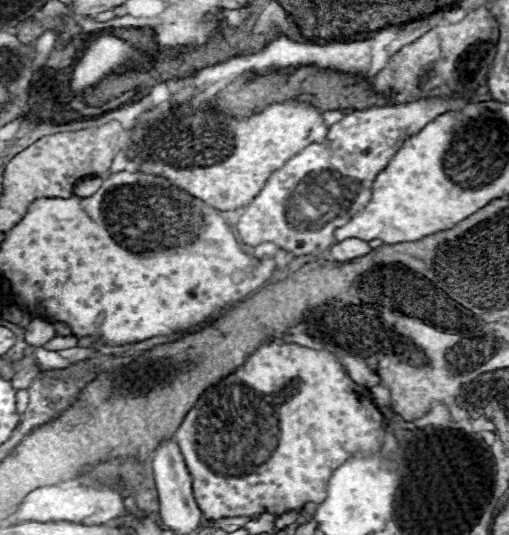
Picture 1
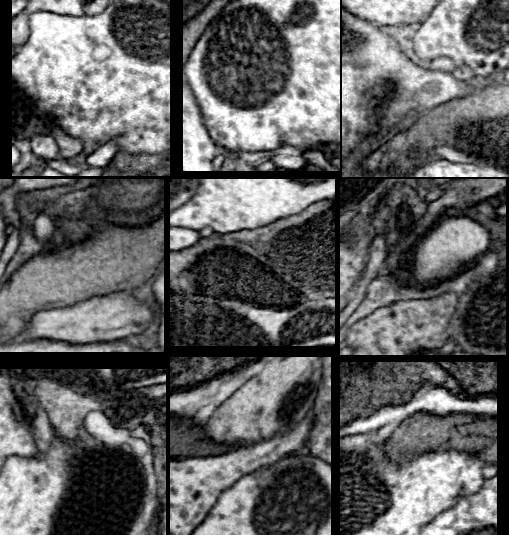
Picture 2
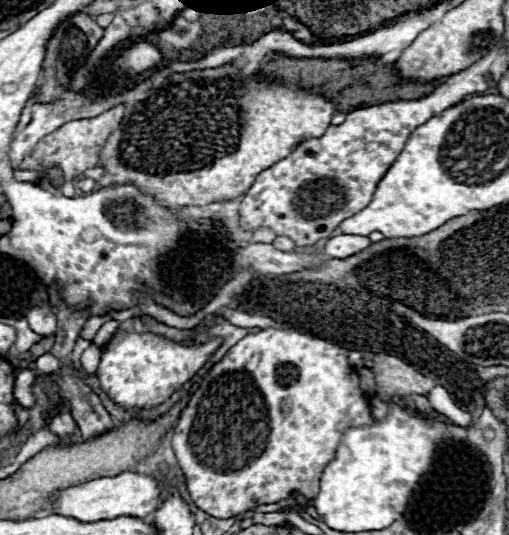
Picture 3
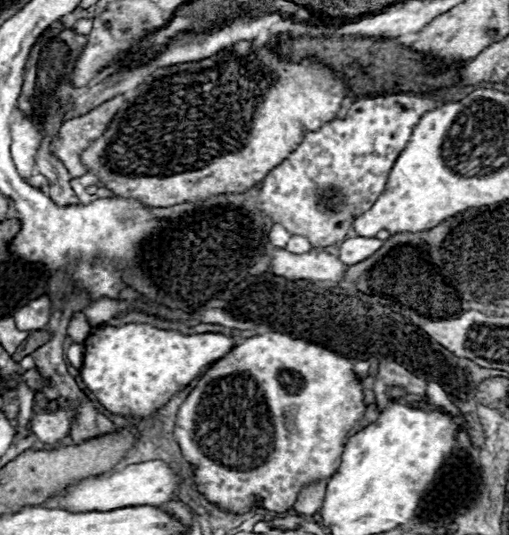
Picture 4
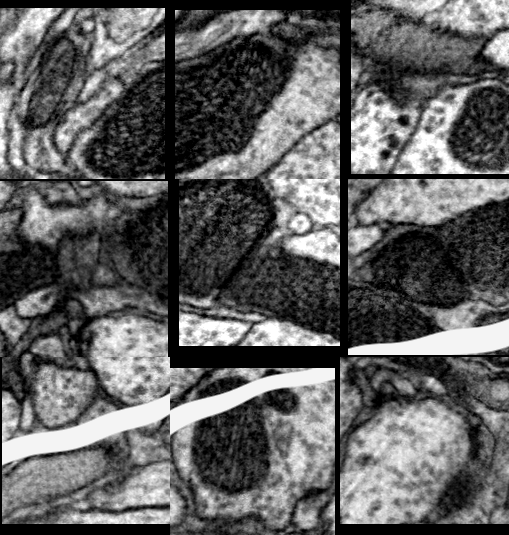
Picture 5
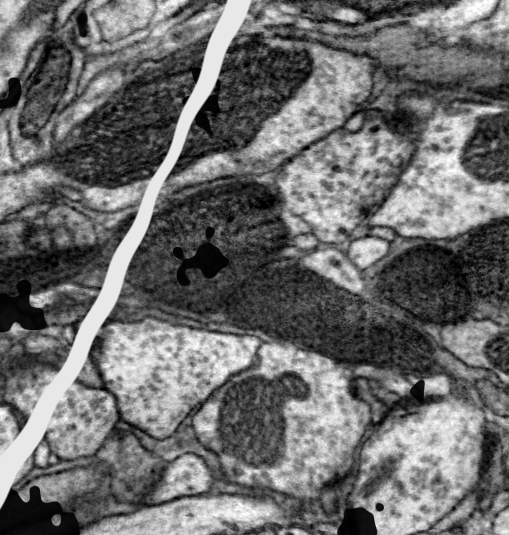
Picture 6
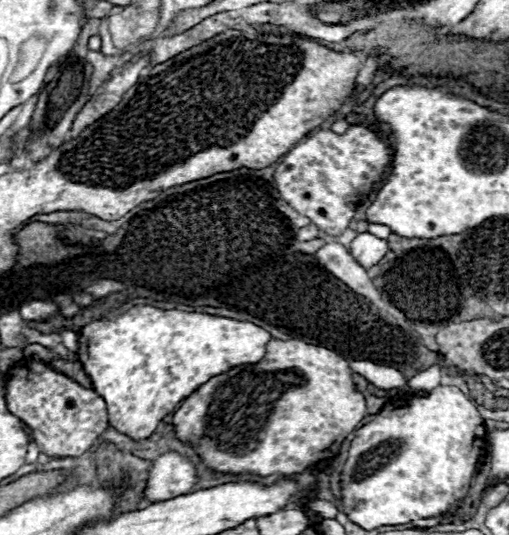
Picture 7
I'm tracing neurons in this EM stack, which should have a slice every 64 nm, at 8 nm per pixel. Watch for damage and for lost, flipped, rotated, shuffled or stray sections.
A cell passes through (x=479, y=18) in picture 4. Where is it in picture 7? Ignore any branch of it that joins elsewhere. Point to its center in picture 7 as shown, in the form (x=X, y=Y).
(x=507, y=7)

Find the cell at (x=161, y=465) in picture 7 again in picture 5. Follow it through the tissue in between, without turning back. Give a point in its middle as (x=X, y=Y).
(x=169, y=484)

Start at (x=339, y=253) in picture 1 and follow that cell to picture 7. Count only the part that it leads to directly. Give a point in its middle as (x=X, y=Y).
(x=365, y=248)

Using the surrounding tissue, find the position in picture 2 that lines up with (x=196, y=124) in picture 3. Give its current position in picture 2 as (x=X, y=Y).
(x=344, y=486)

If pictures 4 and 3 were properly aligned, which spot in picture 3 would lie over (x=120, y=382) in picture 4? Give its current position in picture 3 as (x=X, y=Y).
(x=130, y=383)

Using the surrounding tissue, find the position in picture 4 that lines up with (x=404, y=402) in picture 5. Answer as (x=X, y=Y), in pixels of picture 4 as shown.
(x=402, y=403)

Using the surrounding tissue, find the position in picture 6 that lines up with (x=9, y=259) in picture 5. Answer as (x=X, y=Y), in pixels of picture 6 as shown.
(x=8, y=267)

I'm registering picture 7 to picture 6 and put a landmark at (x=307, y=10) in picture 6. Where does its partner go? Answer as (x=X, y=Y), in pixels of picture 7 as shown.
(x=292, y=11)

